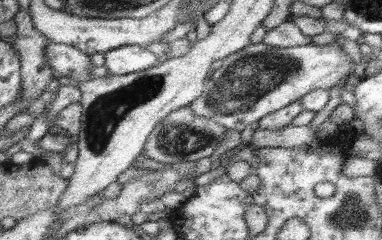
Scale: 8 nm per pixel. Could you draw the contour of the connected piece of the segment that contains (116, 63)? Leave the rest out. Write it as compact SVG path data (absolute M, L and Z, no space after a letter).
M124 45L119 49L112 49L104 53L108 73L113 75L127 75L152 68L159 64L157 54L138 45Z

